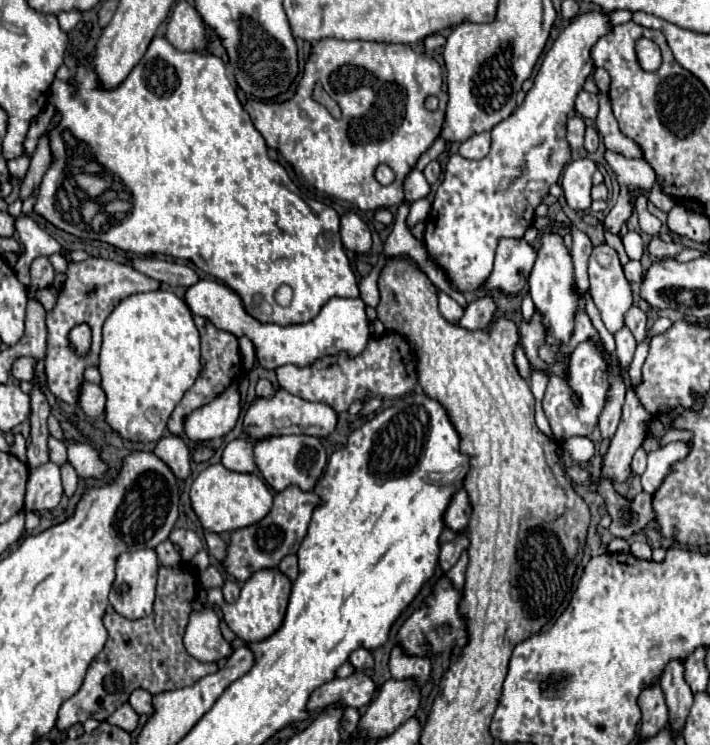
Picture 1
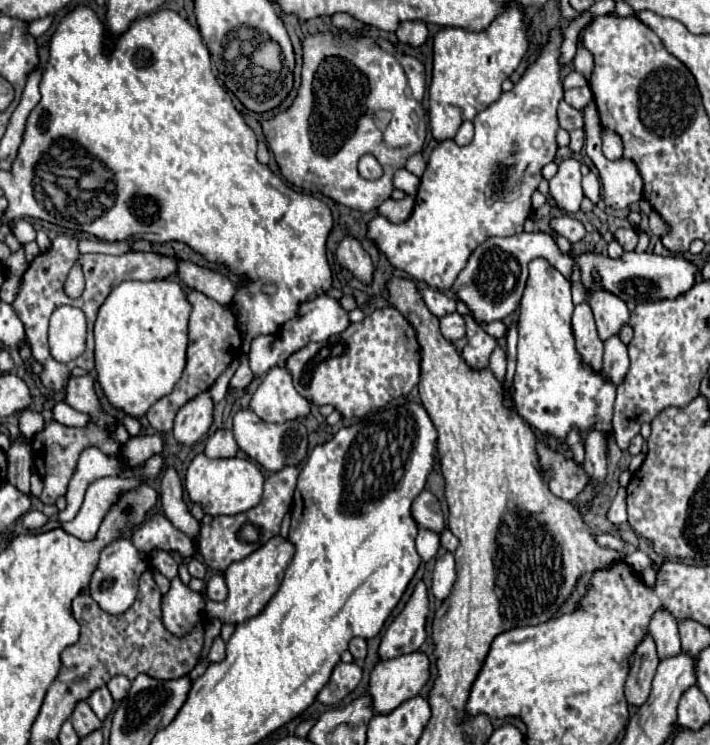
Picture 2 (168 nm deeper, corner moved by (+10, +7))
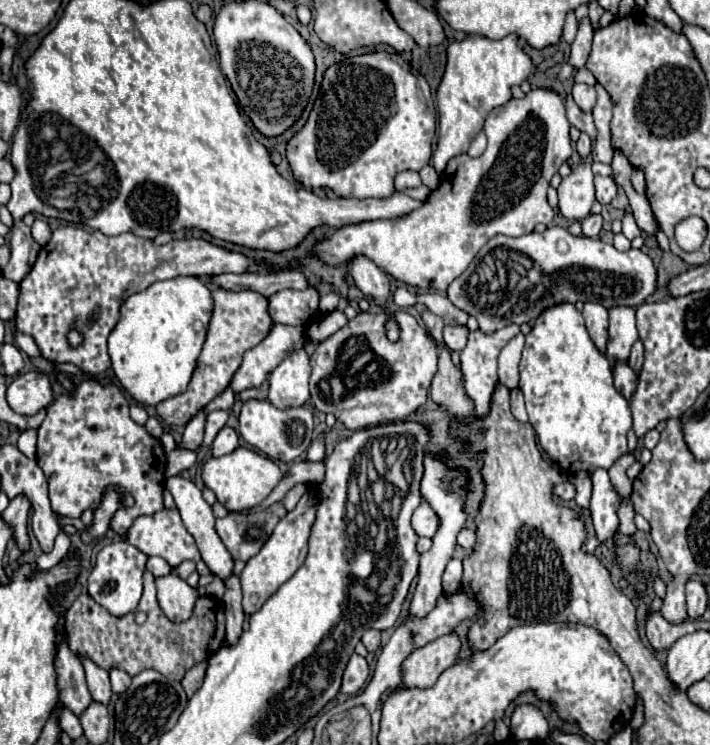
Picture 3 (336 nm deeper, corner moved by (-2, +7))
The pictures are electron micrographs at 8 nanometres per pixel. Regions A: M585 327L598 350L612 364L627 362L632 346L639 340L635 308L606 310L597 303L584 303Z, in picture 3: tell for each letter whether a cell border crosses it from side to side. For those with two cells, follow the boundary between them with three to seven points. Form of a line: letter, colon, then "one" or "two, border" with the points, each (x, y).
A: two, border (609, 310), (607, 340), (604, 346), (605, 353)

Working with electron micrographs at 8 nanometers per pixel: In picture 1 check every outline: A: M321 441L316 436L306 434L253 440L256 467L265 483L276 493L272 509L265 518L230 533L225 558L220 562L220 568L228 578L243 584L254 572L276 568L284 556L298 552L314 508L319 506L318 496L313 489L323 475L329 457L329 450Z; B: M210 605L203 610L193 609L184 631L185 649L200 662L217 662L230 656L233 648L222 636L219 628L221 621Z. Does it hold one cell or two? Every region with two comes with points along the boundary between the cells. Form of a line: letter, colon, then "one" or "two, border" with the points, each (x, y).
A: two, border (312, 491), (301, 489), (297, 485), (292, 484), (276, 493)
B: one

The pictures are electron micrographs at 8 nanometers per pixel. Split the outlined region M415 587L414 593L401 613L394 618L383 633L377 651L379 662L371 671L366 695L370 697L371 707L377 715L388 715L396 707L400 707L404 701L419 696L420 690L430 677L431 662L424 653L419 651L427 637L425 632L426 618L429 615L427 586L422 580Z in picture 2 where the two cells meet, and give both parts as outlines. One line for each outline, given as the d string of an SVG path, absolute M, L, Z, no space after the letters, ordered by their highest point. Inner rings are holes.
M422 580L415 587L401 613L382 635L377 651L381 661L417 653L425 642L425 623L429 615L427 586Z
M420 651L384 661L379 660L371 671L366 694L370 697L373 712L377 715L388 715L404 701L419 696L420 690L430 677L430 664L428 657Z

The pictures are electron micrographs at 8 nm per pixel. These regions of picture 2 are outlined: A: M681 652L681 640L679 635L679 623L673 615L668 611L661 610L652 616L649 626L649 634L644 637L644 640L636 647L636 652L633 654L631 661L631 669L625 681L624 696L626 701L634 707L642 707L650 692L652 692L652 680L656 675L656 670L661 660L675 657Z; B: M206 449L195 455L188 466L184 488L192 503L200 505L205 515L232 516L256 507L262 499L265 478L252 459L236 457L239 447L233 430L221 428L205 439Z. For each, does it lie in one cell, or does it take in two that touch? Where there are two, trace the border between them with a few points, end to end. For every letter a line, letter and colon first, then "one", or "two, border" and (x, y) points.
A: two, border (650, 634), (656, 653), (661, 659)
B: two, border (201, 452), (210, 458), (235, 457)

